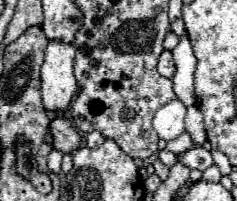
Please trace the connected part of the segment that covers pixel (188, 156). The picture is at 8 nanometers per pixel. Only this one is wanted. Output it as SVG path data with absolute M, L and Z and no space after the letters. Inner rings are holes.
M198 145L192 147L192 149L188 149L186 153L182 153L178 159L184 161L184 165L188 165L190 169L200 169L200 171L208 169L210 165L214 165L212 155L204 147L198 147Z

